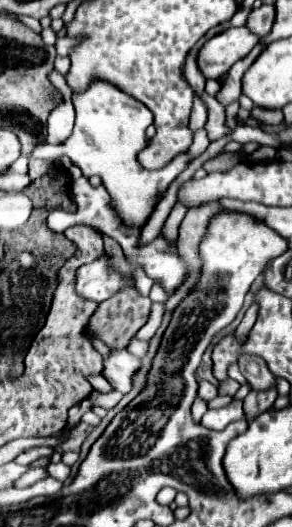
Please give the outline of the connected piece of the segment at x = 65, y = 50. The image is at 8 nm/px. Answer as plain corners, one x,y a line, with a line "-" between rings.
65,35
65,37
59,37
59,39
57,39
57,43
55,43
57,53
59,53
59,55
63,55
63,57
67,57
67,55
69,55
77,45
79,45
79,41
81,41
79,37
77,37
77,39
67,37
67,35

